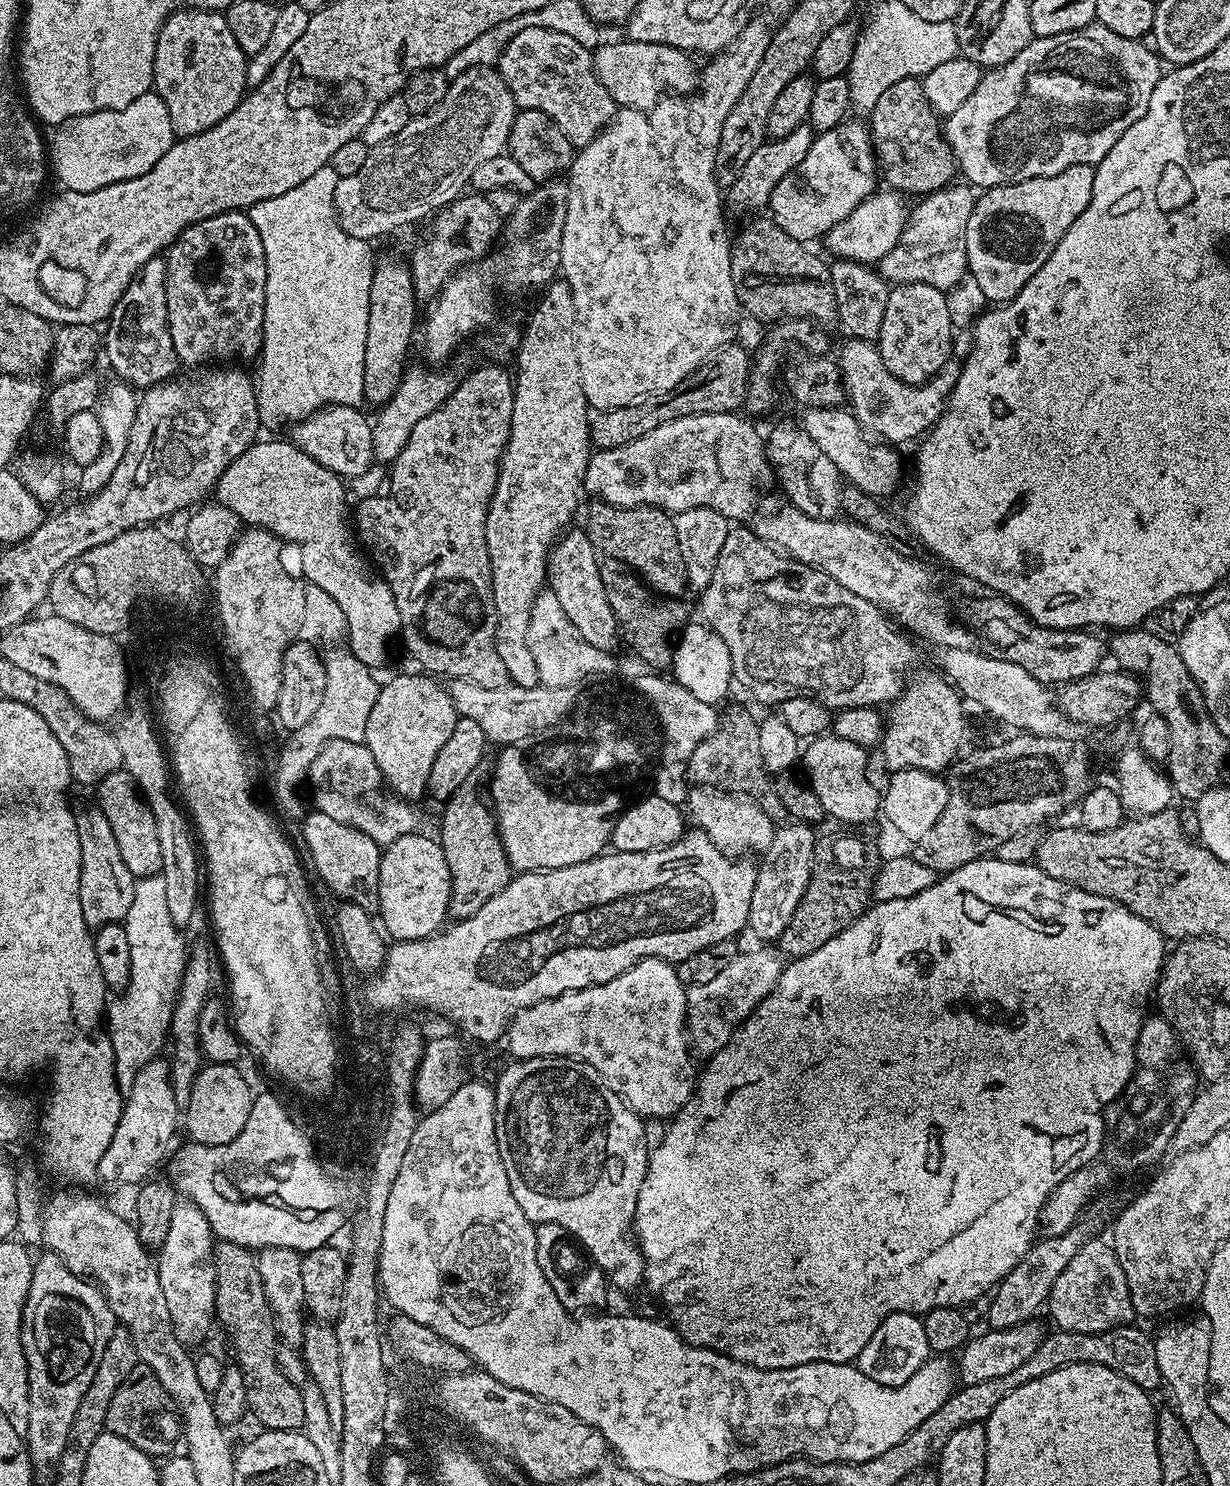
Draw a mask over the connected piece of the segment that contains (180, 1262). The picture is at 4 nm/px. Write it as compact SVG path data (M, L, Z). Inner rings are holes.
M187 1198L177 1199L170 1218L166 1242L158 1249L156 1269L158 1282L162 1282L162 1295L166 1297L166 1310L170 1312L172 1333L185 1346L193 1346L214 1324L216 1314L216 1265L212 1263L214 1237L206 1214L198 1210Z

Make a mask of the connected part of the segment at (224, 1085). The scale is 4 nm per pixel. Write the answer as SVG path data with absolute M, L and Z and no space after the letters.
M208 1062L200 1069L194 1078L190 1090L190 1102L182 1112L183 1127L188 1127L188 1132L193 1141L198 1144L225 1144L246 1126L250 1118L254 1091L248 1085L248 1080L229 1062Z

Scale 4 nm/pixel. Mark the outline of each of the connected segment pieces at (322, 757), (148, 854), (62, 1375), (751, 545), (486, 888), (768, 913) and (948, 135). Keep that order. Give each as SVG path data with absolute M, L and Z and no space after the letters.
M330 740L320 749L308 771L307 783L312 784L315 811L328 815L346 826L354 826L374 842L386 846L398 838L417 831L421 826L420 812L410 800L386 790L384 776L374 762L368 745L358 741Z
M126 771L106 774L100 784L95 785L94 792L98 799L98 807L110 822L114 839L118 841L118 850L122 853L122 862L126 862L126 870L137 878L155 876L162 866L162 850L158 846L158 830L154 826L154 814L150 814L148 804L140 795L134 778Z
M53 1252L37 1255L32 1266L30 1290L24 1303L24 1317L20 1323L22 1350L26 1354L28 1397L30 1412L24 1439L33 1469L55 1469L70 1422L78 1414L78 1402L98 1370L106 1342L118 1330L115 1314L108 1309L108 1300L100 1285L74 1273Z
M736 526L731 529L725 545L722 546L717 565L714 566L713 577L698 596L700 612L704 615L701 616L703 623L712 628L714 634L718 634L718 638L725 643L725 648L730 654L735 683L741 684L754 699L761 700L764 704L772 704L772 706L779 706L786 698L798 698L799 696L809 696L811 700L825 704L829 710L875 708L895 700L904 690L906 683L904 671L915 662L916 652L906 637L896 636L895 630L892 629L893 621L876 604L866 602L866 598L858 598L858 594L850 594L850 590L846 590L846 586L842 586L838 582L834 582L834 578L830 578L830 574L826 574L820 568L812 567L811 564L801 564L800 561L781 554L761 536L757 536L751 527L744 527L748 526Z
M491 759L480 760L478 766L474 766L473 772L470 773L470 778L466 778L466 782L462 782L462 786L458 786L458 790L454 794L450 794L450 798L443 801L442 804L444 813L440 816L438 839L442 854L446 854L446 866L450 866L448 915L453 921L465 920L470 918L470 914L478 914L478 910L482 910L482 906L486 906L486 902L490 902L490 898L494 898L494 894L498 894L498 890L506 887L514 875L514 869L508 863L506 850L500 841L500 832L496 829L493 809L486 799L486 785L489 783L493 771L494 764Z
M799 822L788 823L777 827L774 838L762 854L762 862L759 861L757 867L748 928L760 942L777 941L787 930L812 877L814 846L818 839L816 833L814 834L815 829Z
M1093 22L1085 28L1066 34L1037 36L1026 46L1026 50L1022 50L1022 54L1014 54L1010 62L985 71L980 77L978 86L974 86L974 94L970 94L970 98L966 98L966 102L962 102L962 106L958 106L958 110L950 113L942 124L944 140L954 154L959 175L961 177L964 175L963 179L969 185L983 190L996 188L1000 184L1021 184L1030 178L1050 178L1054 174L1062 174L1062 170L1070 170L1070 166L1099 164L1102 158L1106 158L1106 154L1110 154L1110 146L1114 146L1114 142L1118 142L1118 138L1122 138L1122 134L1126 134L1126 130L1130 130L1130 126L1134 126L1134 122L1138 122L1138 118L1146 114L1150 106L1150 94L1154 94L1154 86L1158 86L1160 81L1161 57L1146 45L1147 43L1139 40L1122 38L1122 34L1114 34L1114 30L1106 30L1106 26Z

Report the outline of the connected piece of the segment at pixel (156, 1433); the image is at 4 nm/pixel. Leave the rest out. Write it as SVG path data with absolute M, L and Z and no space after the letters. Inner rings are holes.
M133 1363L130 1374L126 1374L126 1382L114 1390L114 1398L110 1398L110 1410L106 1410L105 1429L118 1438L126 1438L130 1446L138 1446L146 1455L153 1458L168 1458L173 1455L172 1447L182 1440L182 1421L180 1410L170 1398L166 1386L158 1382L154 1370L150 1366Z

